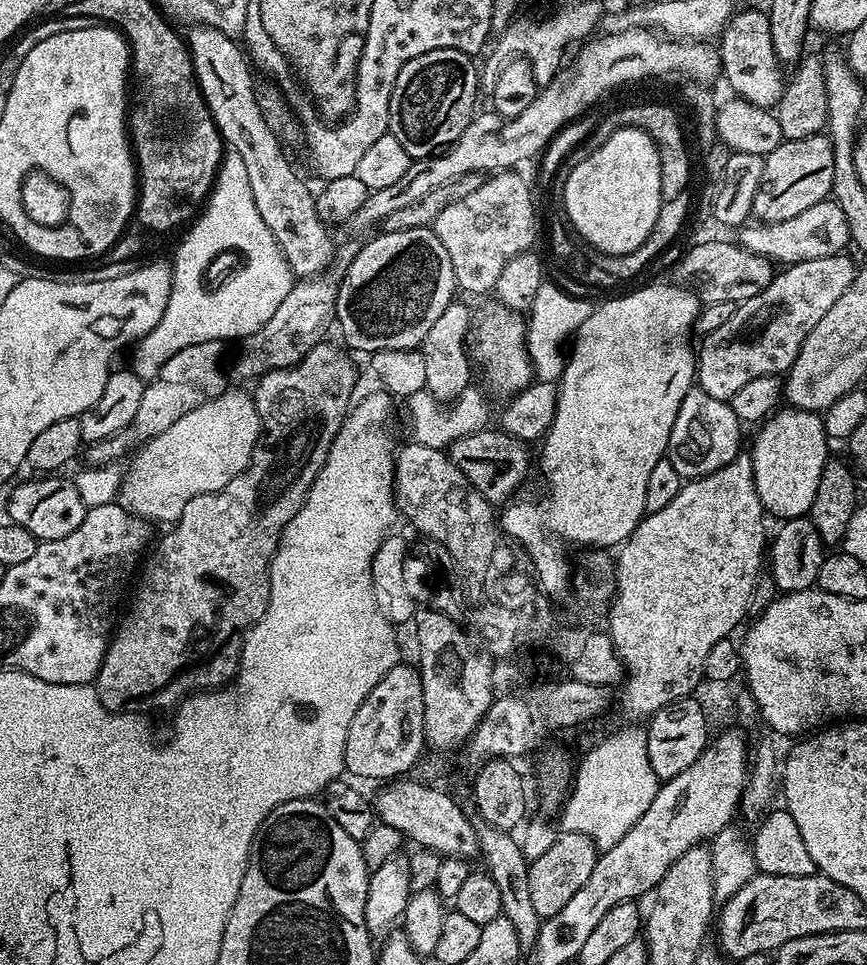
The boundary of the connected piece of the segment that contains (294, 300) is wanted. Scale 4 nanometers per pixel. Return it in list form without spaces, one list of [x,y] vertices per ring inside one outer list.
[[[348,240],[344,245],[340,244],[335,249],[335,259],[321,275],[300,278],[293,283],[290,294],[282,298],[278,310],[266,318],[266,322],[258,330],[254,330],[249,336],[239,341],[240,353],[232,364],[232,376],[236,380],[249,380],[255,382],[261,376],[265,376],[270,370],[282,370],[292,368],[314,346],[325,343],[328,331],[333,331],[336,324],[336,303],[338,302],[338,290],[344,280],[346,270],[350,262],[360,252],[360,244],[357,241]]]

